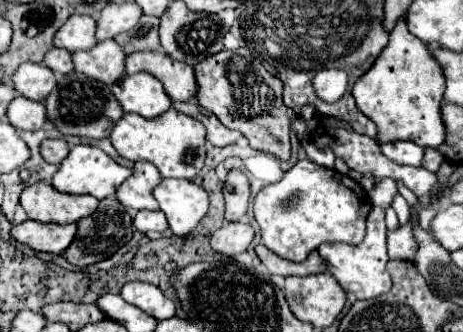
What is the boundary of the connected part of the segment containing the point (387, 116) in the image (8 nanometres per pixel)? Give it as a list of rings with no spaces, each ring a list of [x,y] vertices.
[[[405,17],[397,21],[389,33],[389,45],[377,57],[373,67],[353,85],[355,105],[377,125],[375,141],[413,141],[419,147],[439,147],[445,141],[445,125],[441,119],[441,101],[445,91],[443,71],[431,57],[427,45],[409,33]]]

